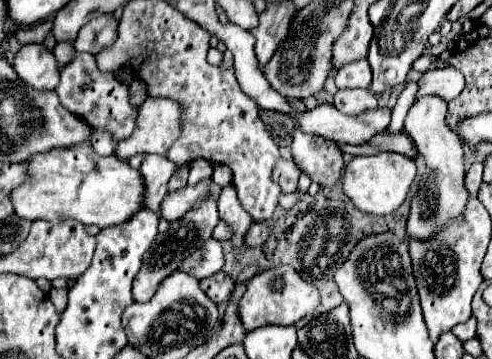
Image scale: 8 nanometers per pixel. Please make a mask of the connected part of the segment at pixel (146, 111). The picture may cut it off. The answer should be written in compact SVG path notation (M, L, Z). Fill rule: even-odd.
M148 97L138 109L138 127L128 139L116 143L116 157L130 159L132 155L166 155L168 147L180 135L180 105L172 99Z

